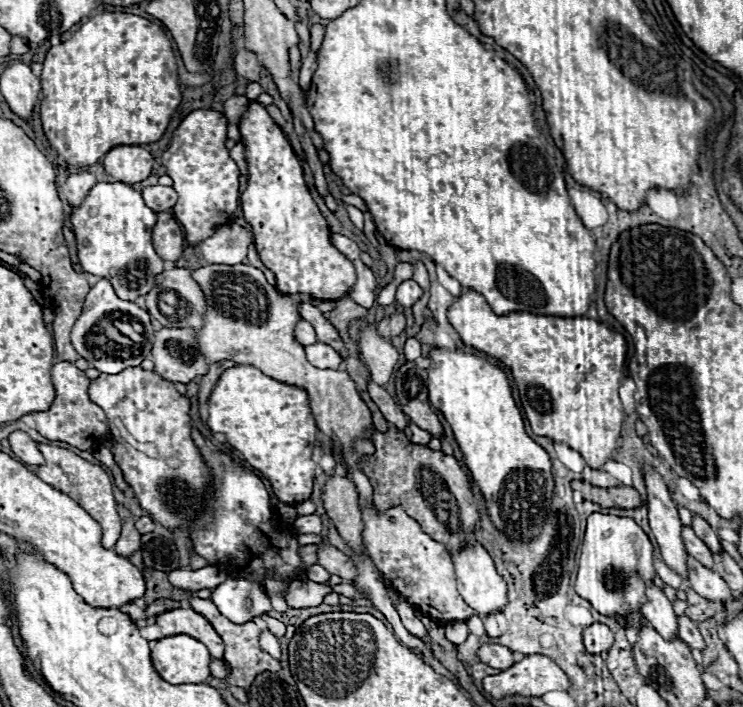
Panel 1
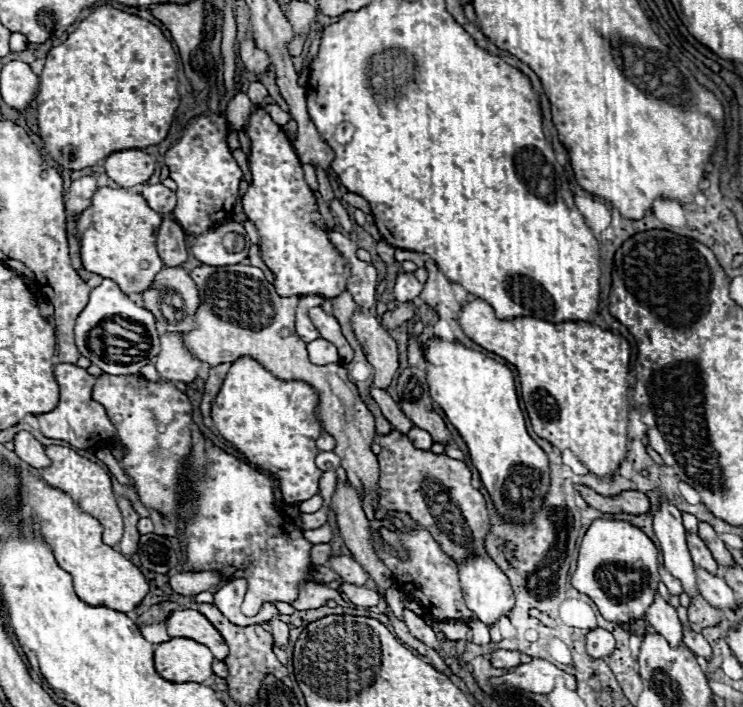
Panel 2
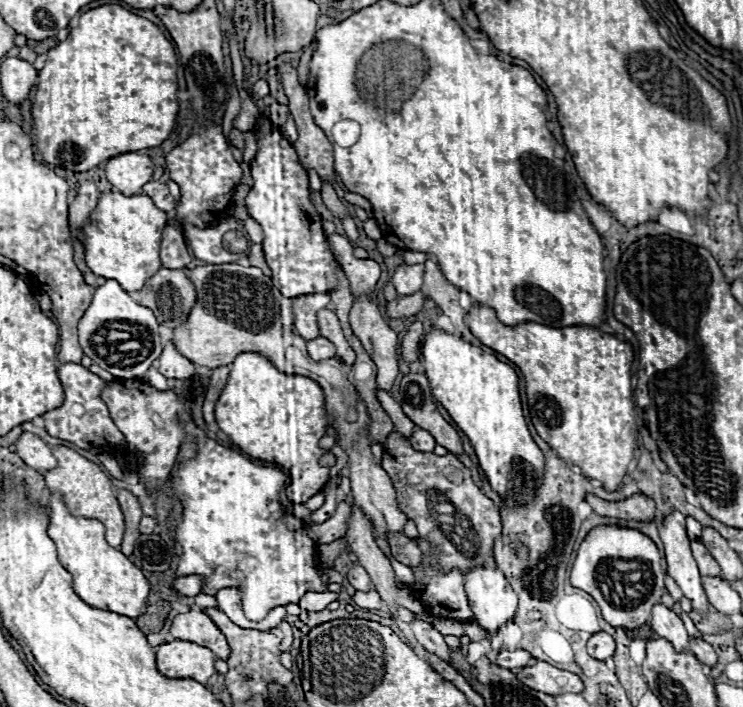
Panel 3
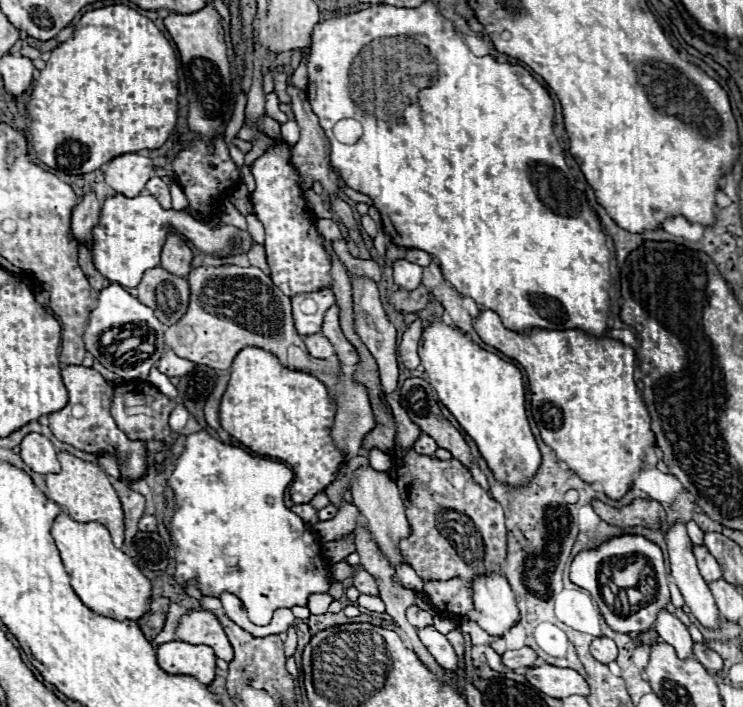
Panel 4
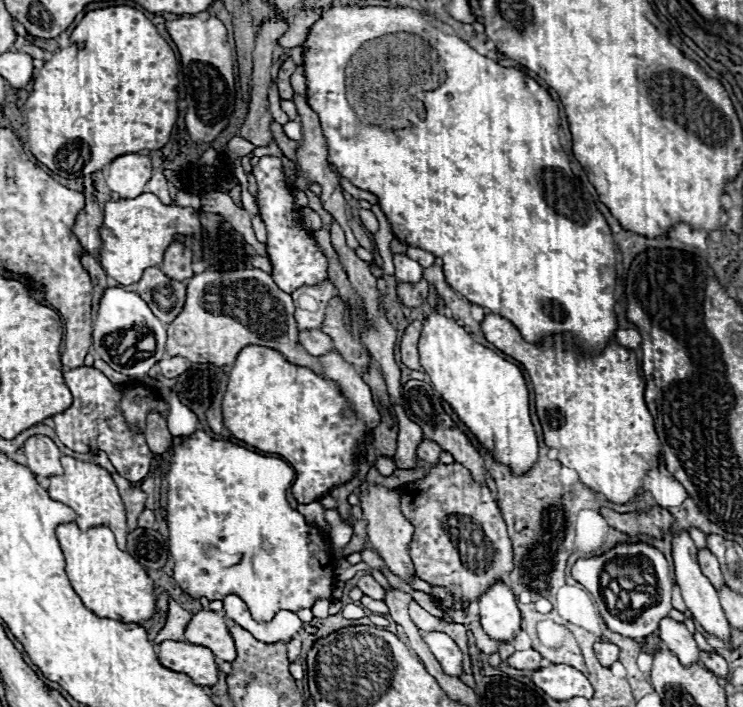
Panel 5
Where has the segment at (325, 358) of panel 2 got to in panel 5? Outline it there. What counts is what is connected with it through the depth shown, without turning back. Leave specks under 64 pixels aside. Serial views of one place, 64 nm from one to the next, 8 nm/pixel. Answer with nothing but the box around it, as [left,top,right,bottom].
[298,330,334,356]

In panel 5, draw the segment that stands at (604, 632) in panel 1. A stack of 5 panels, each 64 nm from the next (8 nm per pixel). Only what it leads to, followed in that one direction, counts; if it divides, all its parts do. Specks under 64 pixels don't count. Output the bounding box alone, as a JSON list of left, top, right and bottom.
[594,642,618,668]

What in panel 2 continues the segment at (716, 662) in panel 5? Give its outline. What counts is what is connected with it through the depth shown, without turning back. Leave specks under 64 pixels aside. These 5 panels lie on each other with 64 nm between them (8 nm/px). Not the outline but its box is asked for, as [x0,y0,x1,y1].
[684,628,712,660]

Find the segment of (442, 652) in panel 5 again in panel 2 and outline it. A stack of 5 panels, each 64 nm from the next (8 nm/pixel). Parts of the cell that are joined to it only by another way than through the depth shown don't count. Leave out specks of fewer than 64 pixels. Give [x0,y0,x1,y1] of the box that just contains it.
[404,610,440,650]

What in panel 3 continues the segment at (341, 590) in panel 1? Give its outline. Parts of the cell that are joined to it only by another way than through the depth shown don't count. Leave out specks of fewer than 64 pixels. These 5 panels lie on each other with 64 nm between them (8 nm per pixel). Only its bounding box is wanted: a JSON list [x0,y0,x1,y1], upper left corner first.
[354,590,382,610]

